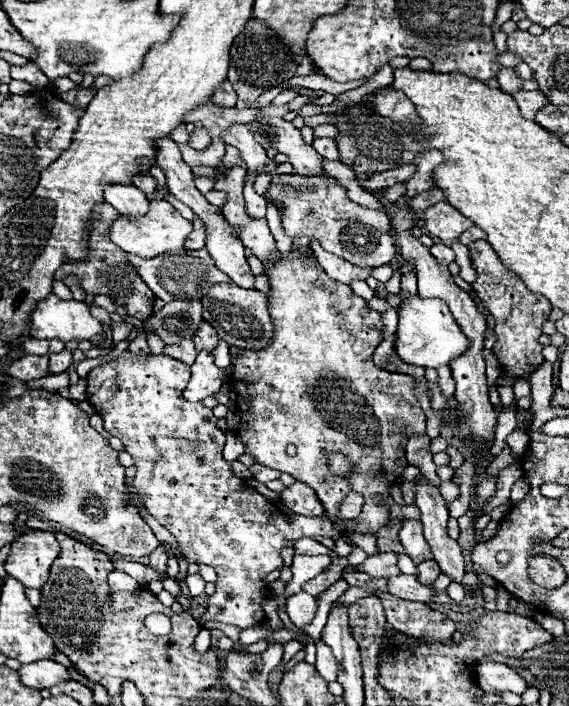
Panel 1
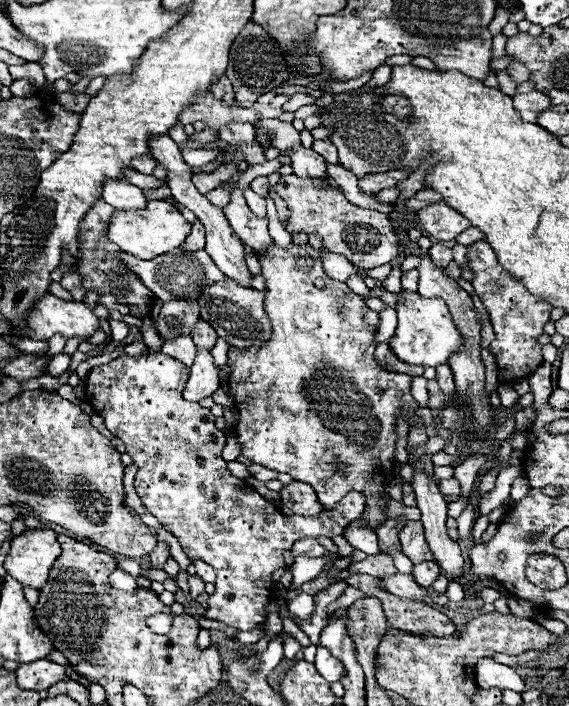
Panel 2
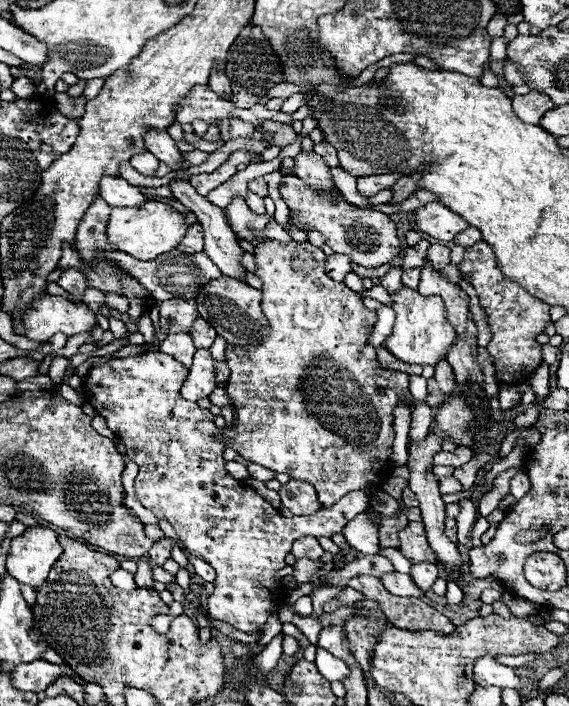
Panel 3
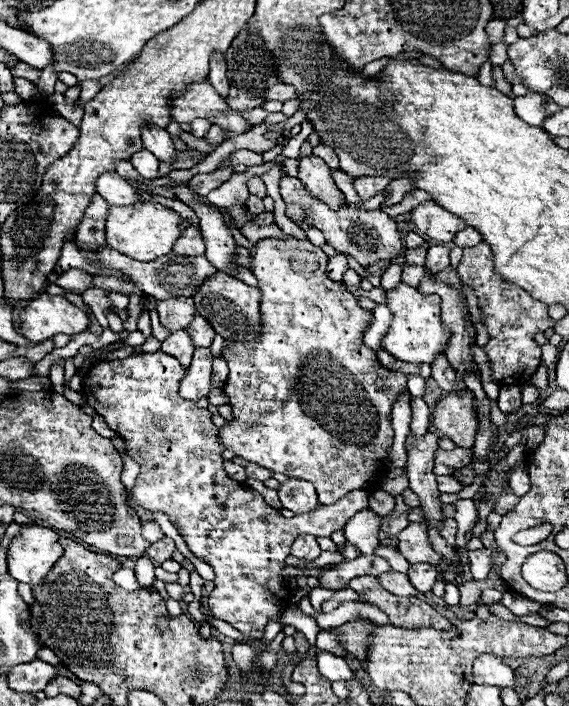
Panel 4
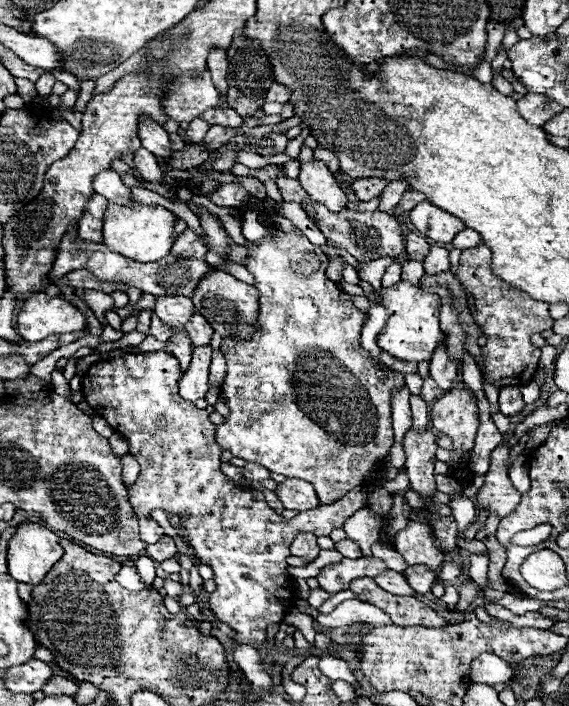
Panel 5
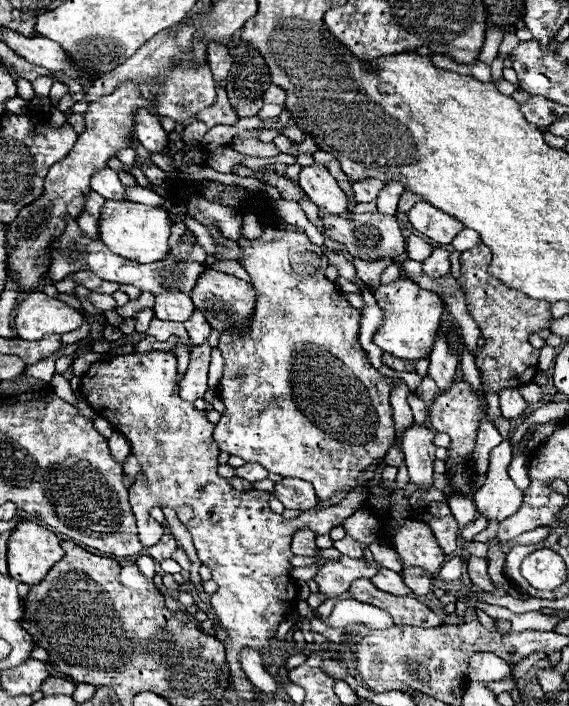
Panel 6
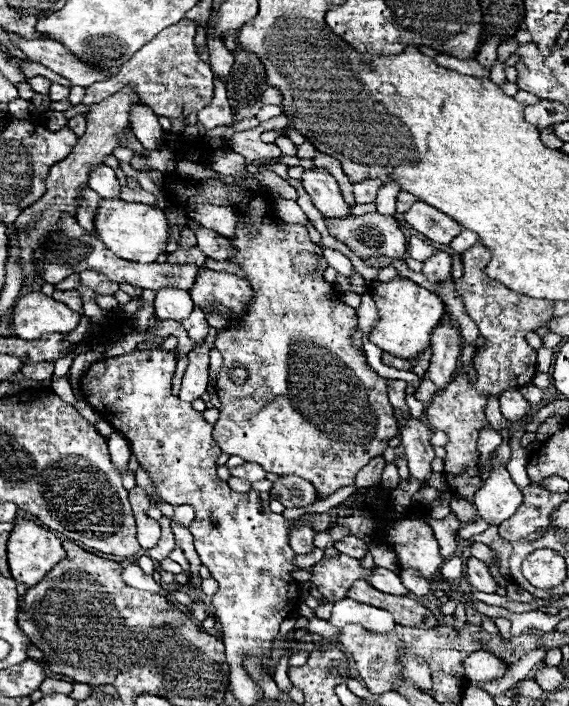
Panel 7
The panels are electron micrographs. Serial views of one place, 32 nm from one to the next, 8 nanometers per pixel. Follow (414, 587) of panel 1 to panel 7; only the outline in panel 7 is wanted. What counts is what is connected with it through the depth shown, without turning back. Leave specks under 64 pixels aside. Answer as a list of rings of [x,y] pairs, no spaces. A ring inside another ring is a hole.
[[[376,568],[374,574],[368,578],[368,582],[380,590],[380,592],[386,592],[386,594],[394,594],[394,596],[406,596],[410,594],[404,586],[402,586],[402,580],[396,572],[392,570],[386,570],[386,568]]]

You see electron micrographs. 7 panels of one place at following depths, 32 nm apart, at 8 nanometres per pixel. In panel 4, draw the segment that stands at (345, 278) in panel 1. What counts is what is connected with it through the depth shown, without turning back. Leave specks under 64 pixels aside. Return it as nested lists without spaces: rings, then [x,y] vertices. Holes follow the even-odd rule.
[[[344,254],[340,256],[330,256],[328,258],[328,266],[326,266],[326,274],[332,278],[332,280],[338,280],[342,282],[344,278],[344,272],[348,270],[348,260]]]

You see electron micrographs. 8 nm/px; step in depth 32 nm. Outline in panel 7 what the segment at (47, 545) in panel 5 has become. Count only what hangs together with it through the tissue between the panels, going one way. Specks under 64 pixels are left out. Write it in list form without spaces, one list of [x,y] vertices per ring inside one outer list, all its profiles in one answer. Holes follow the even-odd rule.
[[[24,518],[16,520],[8,538],[8,564],[12,578],[16,582],[22,582],[26,586],[36,586],[50,572],[50,568],[58,564],[62,558],[66,558],[66,554],[62,550],[60,538],[56,538],[46,528],[34,524],[32,520],[24,520]]]

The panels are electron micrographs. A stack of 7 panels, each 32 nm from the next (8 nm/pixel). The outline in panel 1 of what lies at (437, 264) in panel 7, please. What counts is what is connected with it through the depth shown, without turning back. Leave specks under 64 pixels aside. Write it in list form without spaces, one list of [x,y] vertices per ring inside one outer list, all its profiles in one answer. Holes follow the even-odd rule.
[[[432,244],[432,246],[430,246],[430,252],[432,252],[432,256],[434,256],[438,262],[442,262],[442,264],[454,262],[454,252],[452,252],[452,248],[448,248],[448,246],[444,246],[444,244]]]

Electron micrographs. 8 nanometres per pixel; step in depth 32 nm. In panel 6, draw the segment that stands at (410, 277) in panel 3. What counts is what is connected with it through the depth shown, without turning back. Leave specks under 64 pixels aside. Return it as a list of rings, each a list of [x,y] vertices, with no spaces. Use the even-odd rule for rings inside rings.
[[[410,258],[402,264],[402,270],[404,270],[404,278],[408,278],[408,280],[412,280],[412,282],[414,282],[416,276],[424,274],[424,272],[422,272],[422,262],[418,262],[418,260],[410,260]]]

